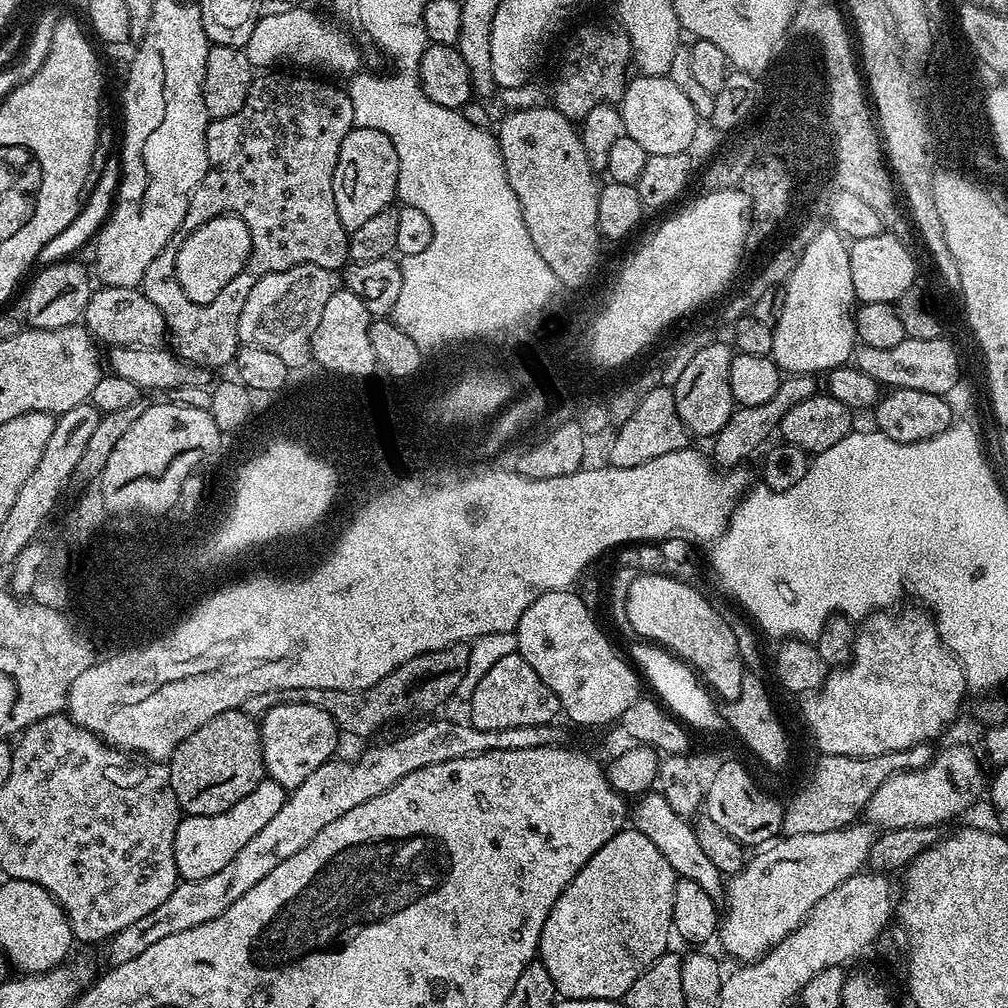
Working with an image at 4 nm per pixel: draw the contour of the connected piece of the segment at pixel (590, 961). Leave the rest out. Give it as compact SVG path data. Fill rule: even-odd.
M625 827L606 846L602 846L578 870L566 890L548 911L540 935L539 963L546 966L556 987L557 997L566 1000L615 1000L623 1001L626 990L634 986L642 974L664 952L669 951L668 939L673 939L672 915L677 874L662 858L662 850L637 832L635 827Z

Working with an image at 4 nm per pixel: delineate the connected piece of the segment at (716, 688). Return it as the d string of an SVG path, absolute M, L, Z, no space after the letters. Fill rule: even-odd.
M640 576L630 586L629 597L626 598L626 614L629 616L630 626L633 627L637 637L667 649L673 656L679 657L685 664L695 669L696 675L721 701L736 700L742 694L743 680L746 675L743 658L738 652L738 642L735 641L730 626L726 626L722 612L719 612L696 588L698 587L684 584L672 576Z

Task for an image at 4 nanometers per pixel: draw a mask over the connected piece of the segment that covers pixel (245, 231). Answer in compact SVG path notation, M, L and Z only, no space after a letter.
M231 214L215 216L193 232L187 233L176 255L175 274L183 293L195 304L209 304L241 272L252 252L249 227Z

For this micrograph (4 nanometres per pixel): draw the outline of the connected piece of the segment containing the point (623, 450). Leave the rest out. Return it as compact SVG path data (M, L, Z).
M668 386L656 387L638 404L637 410L631 415L621 428L615 429L612 440L613 468L629 468L630 466L642 466L654 458L662 458L662 454L677 452L689 447L690 433L685 428L682 418L678 418L678 410L674 402L672 388Z

